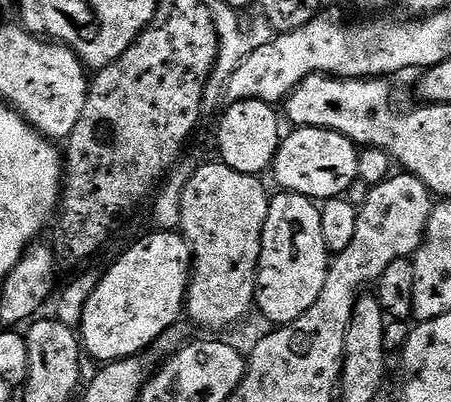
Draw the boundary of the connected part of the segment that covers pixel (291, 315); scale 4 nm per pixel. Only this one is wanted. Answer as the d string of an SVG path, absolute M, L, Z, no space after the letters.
M280 190L275 194L270 196L269 213L265 217L254 306L271 325L282 325L297 321L317 301L332 256L321 233L320 204L292 191Z

